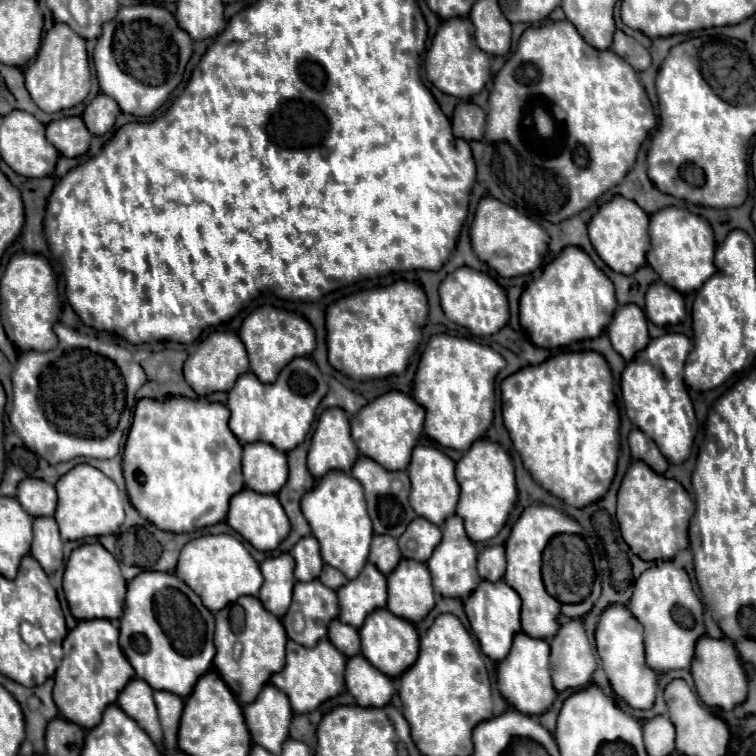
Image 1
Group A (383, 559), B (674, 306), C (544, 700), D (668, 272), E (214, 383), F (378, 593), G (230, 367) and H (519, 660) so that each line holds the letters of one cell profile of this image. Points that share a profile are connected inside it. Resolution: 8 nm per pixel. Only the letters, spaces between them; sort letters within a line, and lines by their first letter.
A
B
C H
D
E G
F

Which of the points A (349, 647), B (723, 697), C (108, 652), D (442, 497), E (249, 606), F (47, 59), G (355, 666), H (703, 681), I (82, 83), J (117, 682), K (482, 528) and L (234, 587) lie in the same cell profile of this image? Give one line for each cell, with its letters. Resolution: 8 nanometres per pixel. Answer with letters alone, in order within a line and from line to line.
A
B H
C J
D
E
F I
G
K
L

